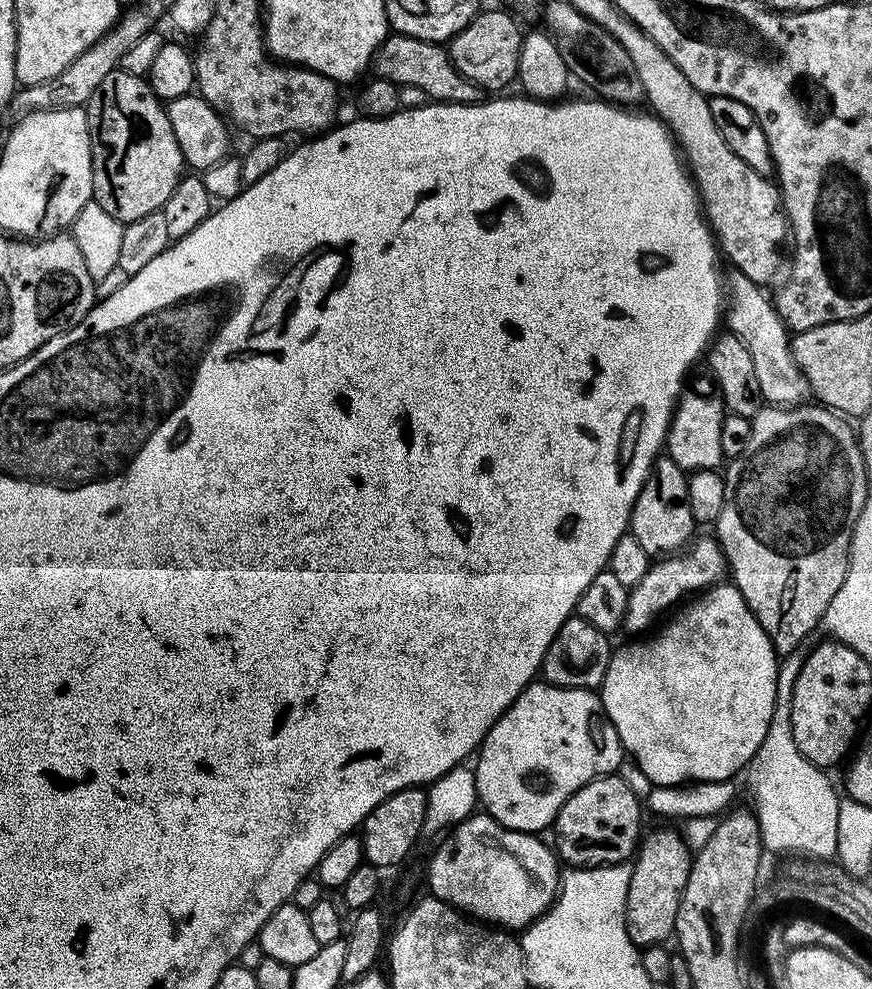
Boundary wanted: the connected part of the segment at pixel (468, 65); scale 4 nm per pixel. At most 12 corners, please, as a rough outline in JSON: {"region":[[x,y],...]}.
{"region":[[481,11],[451,41],[456,71],[481,90],[517,79],[525,33]]}

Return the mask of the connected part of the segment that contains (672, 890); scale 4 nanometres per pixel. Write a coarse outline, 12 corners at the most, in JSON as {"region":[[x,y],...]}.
{"region":[[679,831],[645,835],[624,925],[641,950],[676,930],[694,855]]}

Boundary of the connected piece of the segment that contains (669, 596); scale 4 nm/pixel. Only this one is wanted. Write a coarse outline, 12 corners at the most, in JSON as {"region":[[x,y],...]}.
{"region":[[698,540],[657,559],[628,593],[624,628],[647,633],[687,592],[725,579],[724,549]]}

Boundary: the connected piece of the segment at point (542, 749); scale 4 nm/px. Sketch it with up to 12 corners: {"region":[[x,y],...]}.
{"region":[[533,682],[480,743],[483,811],[540,834],[626,753],[595,691]]}

